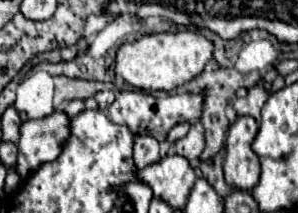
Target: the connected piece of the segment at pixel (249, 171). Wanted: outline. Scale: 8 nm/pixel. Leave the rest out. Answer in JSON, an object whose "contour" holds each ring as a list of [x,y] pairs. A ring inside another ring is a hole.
{"contour":[[[251,116],[237,118],[227,134],[225,156],[225,182],[239,190],[251,190],[259,180],[259,158],[251,150],[251,142],[257,136],[257,122]]]}

